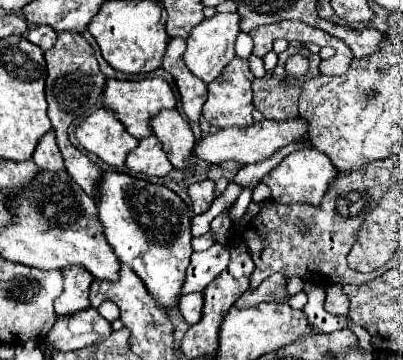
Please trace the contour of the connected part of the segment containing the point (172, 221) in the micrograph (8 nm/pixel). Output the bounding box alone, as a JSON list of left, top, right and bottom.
[96,172,192,310]

